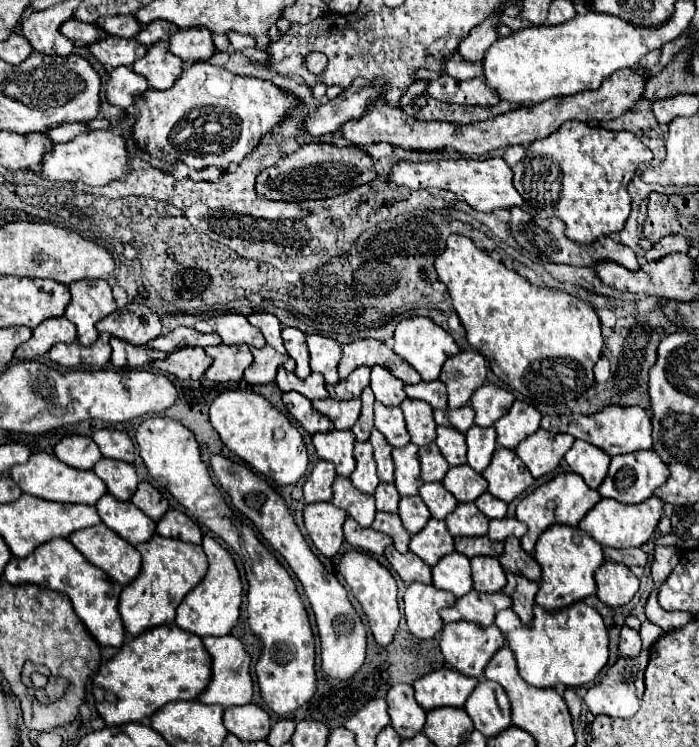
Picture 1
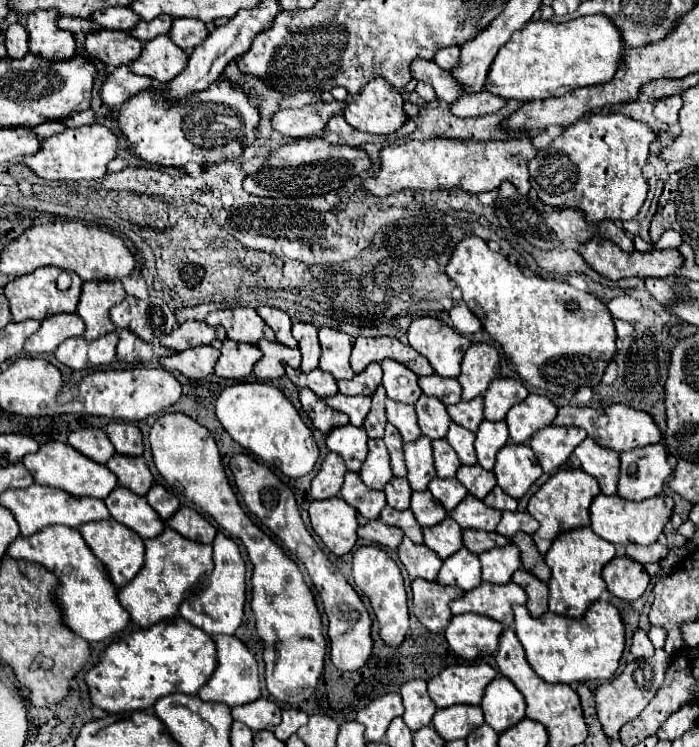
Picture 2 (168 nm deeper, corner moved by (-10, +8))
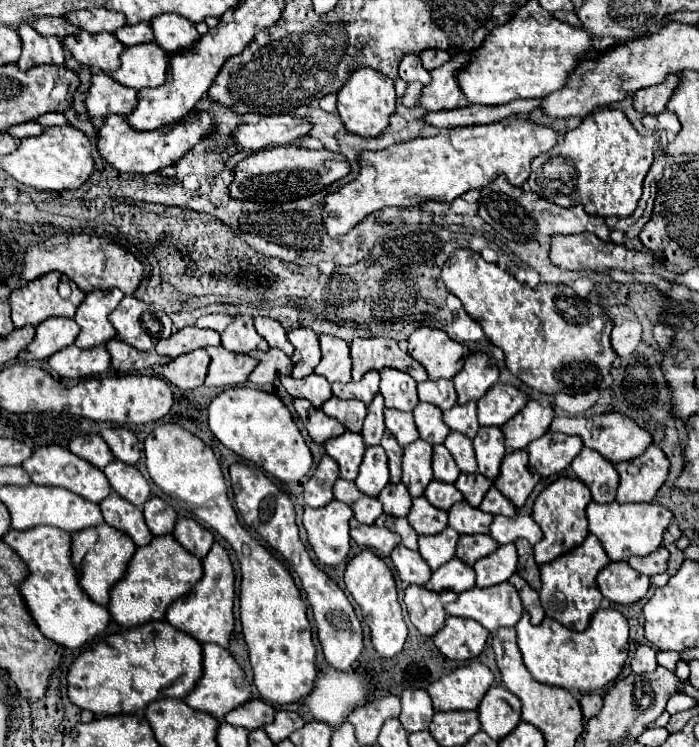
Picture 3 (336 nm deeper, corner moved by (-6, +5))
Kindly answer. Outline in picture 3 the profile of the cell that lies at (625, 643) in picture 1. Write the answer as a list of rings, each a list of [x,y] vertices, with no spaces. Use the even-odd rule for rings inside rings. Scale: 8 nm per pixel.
[[[639,644],[633,660],[631,660],[631,670],[635,674],[643,674],[643,672],[653,672],[657,668],[657,660],[655,660],[657,650],[651,648],[649,644]]]

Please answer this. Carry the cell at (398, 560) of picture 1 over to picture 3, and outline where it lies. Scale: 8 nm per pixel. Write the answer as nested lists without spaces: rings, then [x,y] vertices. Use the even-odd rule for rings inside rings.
[[[401,544],[391,552],[391,560],[399,572],[399,578],[405,584],[425,586],[433,574],[429,564],[423,560],[423,556],[419,552],[413,552]]]

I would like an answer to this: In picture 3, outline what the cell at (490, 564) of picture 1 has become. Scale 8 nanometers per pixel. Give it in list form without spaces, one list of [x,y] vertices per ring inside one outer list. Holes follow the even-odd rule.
[[[515,544],[499,546],[493,554],[481,558],[473,566],[477,574],[477,586],[497,586],[517,572]]]

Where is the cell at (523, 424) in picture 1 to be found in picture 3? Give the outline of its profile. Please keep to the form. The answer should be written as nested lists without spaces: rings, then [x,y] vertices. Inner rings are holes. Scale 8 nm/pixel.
[[[529,400],[529,404],[513,416],[513,420],[507,420],[507,424],[501,426],[505,446],[509,450],[527,448],[529,442],[533,442],[549,430],[553,416],[555,414],[551,406],[543,406],[537,400]]]

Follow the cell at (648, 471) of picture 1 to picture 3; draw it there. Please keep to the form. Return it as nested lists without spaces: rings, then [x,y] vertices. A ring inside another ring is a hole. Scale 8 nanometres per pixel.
[[[651,444],[639,458],[617,462],[615,468],[621,478],[617,502],[653,502],[667,478],[669,460],[659,446]]]

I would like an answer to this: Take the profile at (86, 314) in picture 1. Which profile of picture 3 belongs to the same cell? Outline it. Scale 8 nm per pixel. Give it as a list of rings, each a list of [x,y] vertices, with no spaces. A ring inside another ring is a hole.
[[[119,288],[93,290],[91,294],[85,296],[85,300],[79,304],[75,312],[75,322],[81,326],[75,346],[91,348],[115,338],[117,332],[109,324],[107,316],[117,308],[121,298],[123,298],[123,292]]]

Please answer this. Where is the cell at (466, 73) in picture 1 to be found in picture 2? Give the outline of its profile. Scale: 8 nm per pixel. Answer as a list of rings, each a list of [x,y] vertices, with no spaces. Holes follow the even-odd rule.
[[[459,47],[439,49],[439,53],[433,57],[433,61],[435,61],[441,69],[445,69],[445,71],[453,69],[453,67],[459,63]]]

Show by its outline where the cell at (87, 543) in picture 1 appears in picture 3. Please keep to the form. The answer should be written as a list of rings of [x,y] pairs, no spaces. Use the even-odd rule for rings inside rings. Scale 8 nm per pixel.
[[[107,522],[87,530],[79,530],[71,534],[71,538],[73,538],[73,564],[79,572],[81,588],[87,592],[91,600],[107,606],[109,590],[125,576],[127,564],[133,558],[133,552],[137,546],[133,544],[131,538],[127,538],[127,534],[119,532],[117,528],[111,528]]]

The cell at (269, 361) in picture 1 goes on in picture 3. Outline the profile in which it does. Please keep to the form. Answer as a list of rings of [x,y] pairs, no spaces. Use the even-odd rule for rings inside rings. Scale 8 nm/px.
[[[270,348],[265,352],[255,350],[255,352],[251,352],[251,356],[259,360],[257,368],[249,376],[249,382],[253,386],[273,384],[279,374],[290,375],[292,372],[291,358],[277,348]]]

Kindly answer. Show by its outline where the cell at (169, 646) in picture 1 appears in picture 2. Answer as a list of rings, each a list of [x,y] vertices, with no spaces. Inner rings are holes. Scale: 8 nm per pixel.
[[[175,615],[113,641],[103,651],[99,663],[85,673],[85,683],[93,705],[107,713],[129,713],[149,709],[159,697],[169,693],[195,695],[209,681],[215,665],[217,651],[213,639]]]

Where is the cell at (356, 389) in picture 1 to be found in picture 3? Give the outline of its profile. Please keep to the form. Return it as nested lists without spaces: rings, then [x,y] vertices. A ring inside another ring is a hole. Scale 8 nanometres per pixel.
[[[367,372],[367,376],[363,376],[363,380],[359,382],[347,382],[347,384],[335,382],[333,384],[333,394],[337,398],[357,398],[365,404],[371,404],[377,392],[379,392],[379,372]]]

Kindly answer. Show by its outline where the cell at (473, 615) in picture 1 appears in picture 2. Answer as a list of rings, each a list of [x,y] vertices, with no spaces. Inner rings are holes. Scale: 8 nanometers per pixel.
[[[513,581],[505,585],[481,583],[479,587],[467,591],[461,599],[451,601],[449,609],[453,615],[473,611],[509,627],[513,625],[513,605],[525,605],[525,601],[527,593]]]

